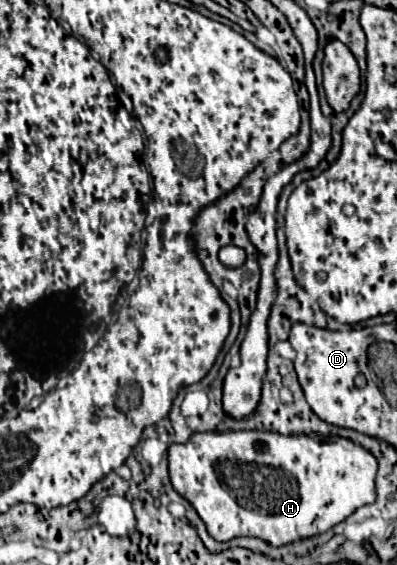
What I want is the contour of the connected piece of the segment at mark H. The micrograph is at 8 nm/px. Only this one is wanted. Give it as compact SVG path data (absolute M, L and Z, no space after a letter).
M197 432L185 444L169 444L169 478L173 488L187 498L215 540L257 536L273 546L327 532L359 506L375 500L377 460L349 438L315 440L305 434L279 432Z

